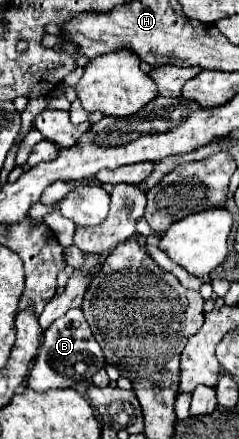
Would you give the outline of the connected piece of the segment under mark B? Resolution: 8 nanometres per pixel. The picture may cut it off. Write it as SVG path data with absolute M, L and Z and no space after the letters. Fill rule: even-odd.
M74 308L74 310L68 310L62 318L54 322L54 326L50 326L44 332L44 340L40 344L38 356L28 374L28 388L32 388L34 392L46 392L50 388L72 388L78 382L92 378L100 368L104 368L102 350L94 340L82 310ZM78 364L84 364L82 372L76 368Z

